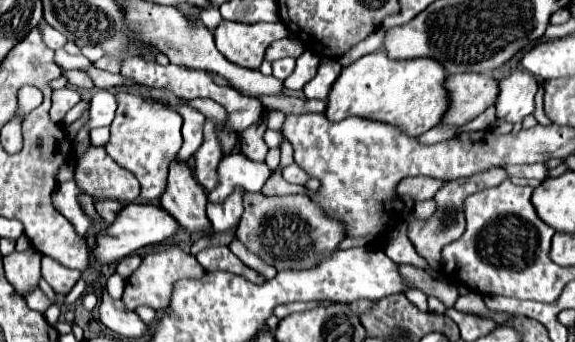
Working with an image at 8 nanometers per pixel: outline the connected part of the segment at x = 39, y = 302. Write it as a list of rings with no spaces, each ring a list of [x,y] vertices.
[[[35,289],[35,291],[31,291],[29,295],[27,295],[27,305],[31,307],[31,309],[35,309],[35,311],[39,311],[39,313],[45,313],[47,311],[47,307],[51,305],[51,301],[43,295],[43,291],[41,289]]]

